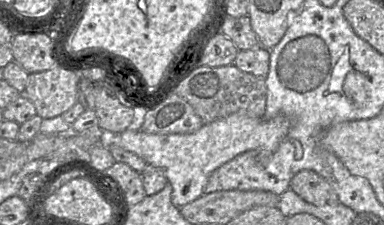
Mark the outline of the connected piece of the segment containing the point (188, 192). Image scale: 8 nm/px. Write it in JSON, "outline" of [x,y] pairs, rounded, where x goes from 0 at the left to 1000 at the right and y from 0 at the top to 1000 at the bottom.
{"outline":[[[602,507],[581,529],[531,551],[505,591],[383,596],[370,578],[331,573],[315,596],[281,600],[279,627],[359,689],[383,733],[417,747],[448,822],[448,902],[471,924],[531,862],[531,836],[547,778],[576,733],[641,671],[716,676],[755,573],[758,538],[740,511],[724,511],[703,533],[685,533],[682,524],[654,524],[628,507]]]}

